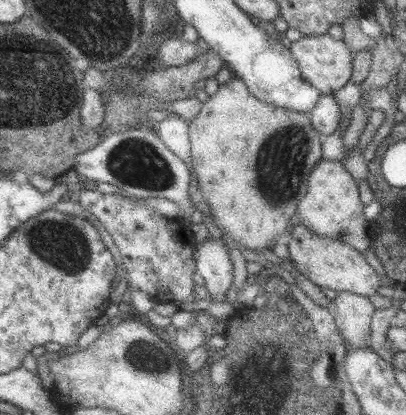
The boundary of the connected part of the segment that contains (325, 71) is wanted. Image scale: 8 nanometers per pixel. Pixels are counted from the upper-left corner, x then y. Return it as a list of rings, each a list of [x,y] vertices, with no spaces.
[[[328,33],[300,37],[298,40],[291,42],[289,51],[296,60],[303,79],[310,86],[318,89],[322,95],[330,95],[349,82],[353,53],[344,44],[343,40],[333,39]]]

